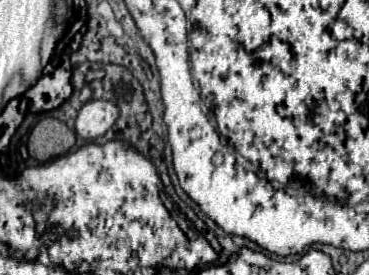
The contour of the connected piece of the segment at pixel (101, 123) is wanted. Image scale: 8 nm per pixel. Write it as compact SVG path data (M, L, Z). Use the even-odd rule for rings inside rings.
M87 101L75 119L77 137L91 141L105 135L119 117L119 109L111 101Z

